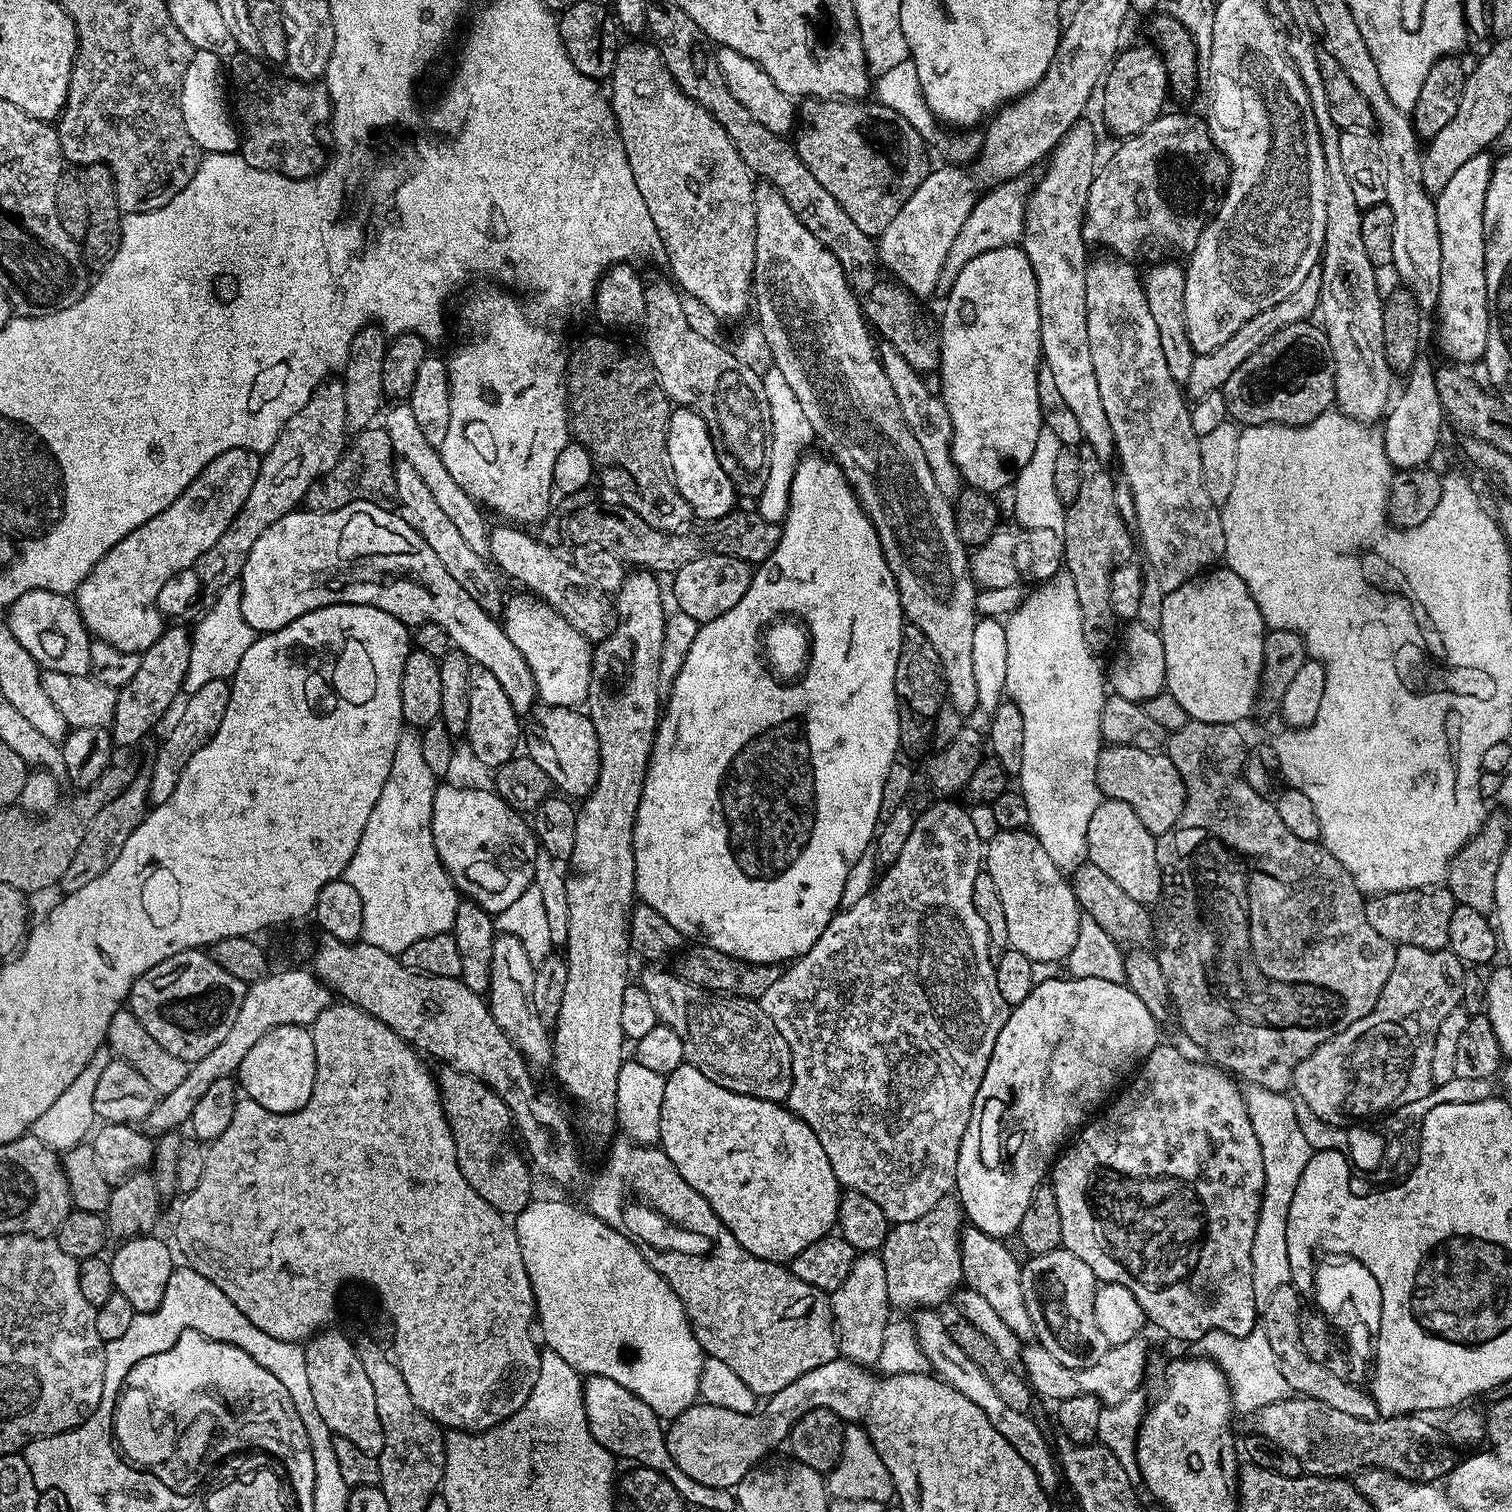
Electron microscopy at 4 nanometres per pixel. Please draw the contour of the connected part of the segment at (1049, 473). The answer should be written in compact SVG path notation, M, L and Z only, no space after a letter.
M1041 430L1038 434L1038 442L1034 445L1034 456L1030 458L1030 462L1026 462L1026 466L1022 466L1014 481L1014 487L1003 488L994 494L996 508L1001 517L1008 518L1016 512L1015 523L1025 530L1049 528L1060 532L1063 529L1066 508L1060 503L1058 490L1054 490L1054 465L1061 447L1057 436L1047 430Z

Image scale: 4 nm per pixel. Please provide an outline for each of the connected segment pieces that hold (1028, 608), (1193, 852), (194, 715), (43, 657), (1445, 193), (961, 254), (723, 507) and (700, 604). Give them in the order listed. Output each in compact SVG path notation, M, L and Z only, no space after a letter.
M1057 574L1051 580L1041 583L1040 588L1033 596L1025 595L1021 604L1015 610L1012 604L976 604L976 611L984 618L1004 618L1010 617L1004 624L1006 630L1006 692L1010 697L1011 703L1018 706L1018 710L1022 710L1022 726L1026 726L1026 744L1024 753L1022 754L1022 770L1018 777L1019 791L1024 793L1026 798L1026 806L1030 806L1030 831L1033 836L1038 838L1038 842L1042 842L1042 850L1046 850L1046 854L1050 854L1050 858L1061 870L1075 870L1085 863L1088 855L1088 839L1086 838L1086 830L1090 826L1090 817L1094 814L1094 810L1100 805L1101 795L1100 787L1096 781L1096 763L1100 757L1100 749L1102 747L1102 737L1100 734L1100 719L1104 713L1104 701L1106 699L1106 676L1100 672L1100 664L1094 655L1088 643L1084 640L1084 631L1082 630L1082 618L1080 617L1080 607L1078 606L1078 594L1074 590L1074 586L1069 577L1064 574Z
M1189 720L1182 730L1167 737L1166 754L1170 762L1174 762L1178 774L1182 774L1186 798L1176 825L1163 832L1156 842L1162 890L1154 912L1154 951L1158 966L1162 966L1162 974L1166 974L1166 986L1170 986L1174 1016L1177 1021L1180 1019L1178 1028L1206 1050L1213 1065L1227 1070L1233 1077L1266 1090L1287 1093L1293 1087L1294 1070L1303 1060L1310 1058L1318 1046L1342 1034L1342 1030L1358 1022L1358 1018L1366 1018L1366 1014L1374 1010L1382 994L1382 986L1386 986L1386 978L1390 978L1390 970L1394 970L1396 965L1397 945L1382 938L1382 934L1370 926L1364 905L1365 893L1354 882L1350 870L1346 870L1346 866L1342 866L1342 862L1338 862L1338 858L1334 858L1323 843L1296 837L1282 823L1282 818L1278 818L1275 803L1269 797L1258 794L1258 790L1244 780L1246 747L1240 730L1235 724Z
M215 680L206 682L202 690L191 693L183 701L184 709L172 728L172 733L160 744L156 752L156 761L152 764L152 776L150 775L150 800L153 805L166 802L170 794L174 794L174 786L178 786L178 778L182 778L182 770L186 770L186 762L207 742L222 726L222 714L226 714L226 706L230 706L230 692L232 685L228 680Z
M45 588L26 590L6 610L6 621L14 638L36 659L44 672L87 676L90 673L90 646L93 637L82 622L75 599Z
M1483 151L1479 152L1474 158L1470 158L1470 162L1466 162L1466 166L1462 166L1462 170L1456 171L1454 178L1450 178L1450 182L1446 182L1446 190L1442 190L1435 197L1438 230L1440 231L1440 241L1442 242L1442 286L1440 287L1440 297L1436 303L1438 313L1440 312L1440 344L1444 347L1445 354L1452 359L1449 361L1460 366L1468 366L1464 364L1472 364L1475 360L1476 363L1483 361L1486 342L1488 341L1488 291L1486 290L1486 262L1484 261L1484 207L1486 206L1486 190L1490 186L1490 178L1494 167L1493 157L1490 158L1488 155L1487 151Z
M1024 178L1007 180L1005 184L997 184L981 195L980 201L970 210L970 218L962 222L962 230L958 230L958 238L954 238L954 246L950 246L950 254L944 263L943 279L952 281L955 276L970 262L970 258L978 258L978 254L989 252L995 248L1006 248L1015 245L1024 234L1024 215L1028 209L1029 181Z
M673 407L668 423L666 438L668 465L672 468L672 477L686 502L690 502L693 517L711 522L730 514L737 507L738 493L731 478L722 468L722 462L716 453L716 443L704 419L692 408Z
M698 556L694 562L686 562L686 566L682 566L671 577L675 607L701 622L718 618L726 614L726 610L738 606L742 594L746 594L750 586L753 571L753 565L738 558Z

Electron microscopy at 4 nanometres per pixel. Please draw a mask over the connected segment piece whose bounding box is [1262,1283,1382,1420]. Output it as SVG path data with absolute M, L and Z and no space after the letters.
M1292 1283L1287 1284L1270 1297L1270 1302L1266 1302L1266 1310L1262 1313L1263 1330L1277 1359L1278 1369L1282 1370L1282 1375L1286 1378L1289 1393L1326 1402L1326 1406L1332 1407L1333 1410L1342 1410L1342 1414L1350 1414L1353 1418L1381 1419L1380 1407L1374 1402L1371 1391L1364 1389L1363 1392L1356 1382L1342 1382L1342 1378L1330 1374L1330 1370L1325 1370L1323 1366L1318 1366L1318 1362L1313 1362L1310 1354L1302 1350L1300 1303L1302 1303L1300 1293Z

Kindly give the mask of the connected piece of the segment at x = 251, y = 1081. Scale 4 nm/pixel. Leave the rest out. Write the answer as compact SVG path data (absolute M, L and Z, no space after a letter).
M287 1024L275 1027L250 1048L236 1075L241 1091L271 1113L294 1113L309 1101L317 1070L317 1051L311 1029Z

